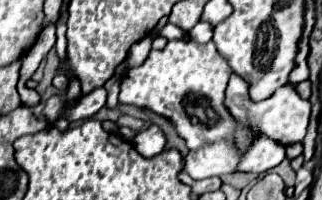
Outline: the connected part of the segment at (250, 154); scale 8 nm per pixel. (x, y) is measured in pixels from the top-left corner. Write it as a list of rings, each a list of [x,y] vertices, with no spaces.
[[[257,134],[247,150],[239,158],[239,170],[241,172],[255,172],[261,174],[265,170],[275,168],[285,158],[285,146],[277,144],[275,140],[267,138],[265,134]]]

